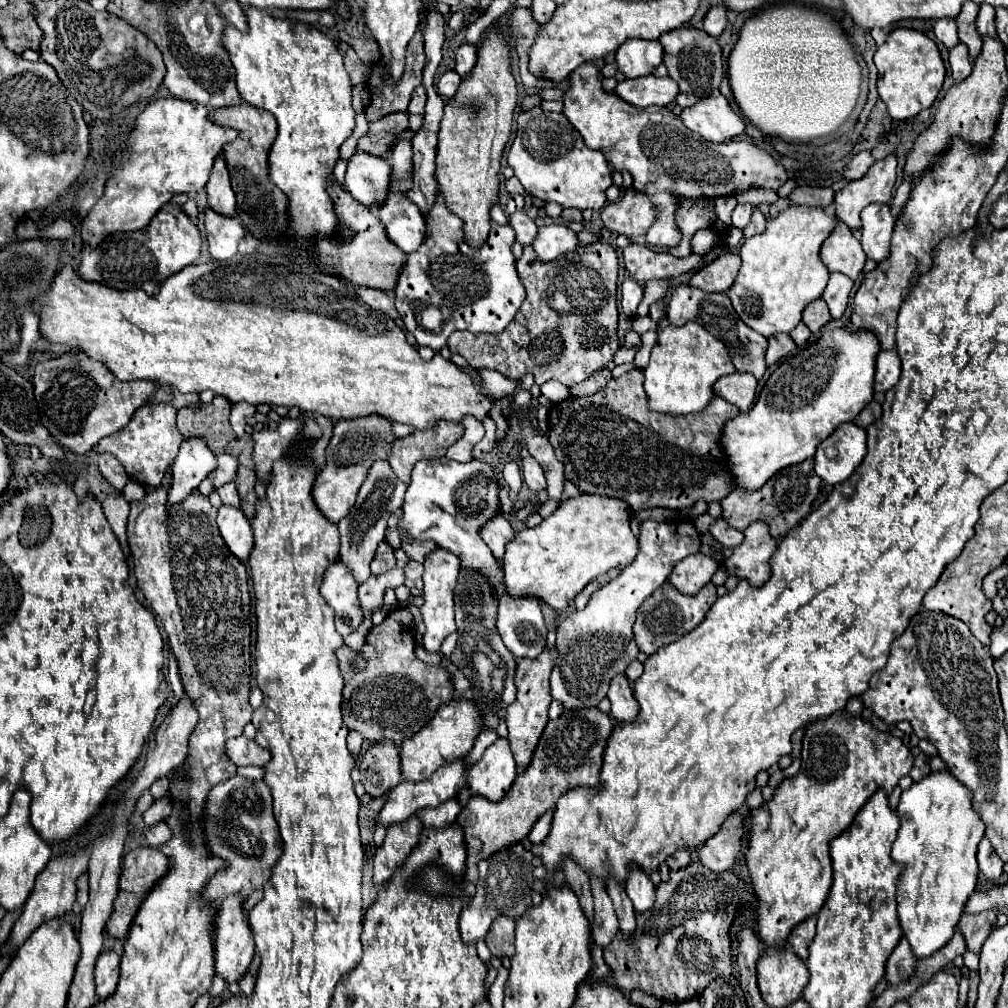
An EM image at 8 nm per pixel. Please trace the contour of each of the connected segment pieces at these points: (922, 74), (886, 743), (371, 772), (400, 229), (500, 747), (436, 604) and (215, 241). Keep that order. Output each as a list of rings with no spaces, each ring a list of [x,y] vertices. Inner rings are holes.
[[[893,29],[887,41],[875,51],[873,61],[879,71],[879,97],[887,105],[887,113],[893,119],[911,119],[919,111],[931,107],[937,99],[945,79],[945,65],[937,45],[927,35],[915,29]]]
[[[847,711],[833,713],[825,719],[813,721],[805,729],[801,771],[793,777],[785,777],[769,803],[763,803],[757,811],[751,811],[751,831],[747,839],[747,867],[751,885],[759,897],[759,929],[757,935],[767,947],[781,947],[791,929],[811,915],[817,915],[823,907],[831,881],[831,857],[829,841],[841,835],[857,815],[857,811],[869,801],[869,797],[881,787],[887,795],[895,789],[897,781],[913,767],[913,755],[905,743],[889,733],[875,729],[869,721],[855,717]]]
[[[395,743],[373,745],[359,763],[361,783],[373,799],[383,797],[395,783],[401,781],[401,761]]]
[[[391,195],[387,205],[383,209],[377,209],[375,213],[383,225],[387,227],[389,239],[405,253],[413,253],[419,249],[419,245],[425,241],[427,229],[425,229],[425,219],[411,203],[409,199],[405,201],[399,195]]]
[[[507,739],[491,743],[481,761],[467,771],[467,789],[489,801],[501,801],[517,777],[515,759]]]
[[[437,549],[425,559],[425,573],[423,573],[423,607],[421,617],[425,623],[425,635],[423,635],[423,647],[427,653],[439,653],[441,643],[447,635],[455,631],[455,619],[453,619],[453,587],[457,583],[459,575],[459,559],[451,555],[449,551]]]
[[[211,209],[205,213],[205,231],[209,253],[213,259],[229,259],[237,253],[237,245],[245,235],[243,225],[233,217],[223,217]]]

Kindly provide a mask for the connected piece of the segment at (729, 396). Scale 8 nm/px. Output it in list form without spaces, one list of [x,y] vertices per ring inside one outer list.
[[[731,373],[713,385],[713,393],[735,405],[739,411],[749,411],[755,399],[755,387],[757,379],[753,375]]]

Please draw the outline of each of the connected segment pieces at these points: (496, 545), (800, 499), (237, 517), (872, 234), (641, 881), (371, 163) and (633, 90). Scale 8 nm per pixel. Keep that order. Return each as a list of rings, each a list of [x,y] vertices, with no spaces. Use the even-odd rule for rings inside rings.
[[[495,515],[493,519],[489,519],[483,527],[481,527],[481,539],[487,543],[487,547],[493,551],[495,559],[503,559],[503,553],[505,553],[505,545],[513,539],[515,531],[513,527],[509,525],[509,521],[503,517],[503,515]]]
[[[805,459],[803,463],[791,465],[775,473],[761,489],[755,493],[747,493],[741,489],[733,489],[723,501],[723,519],[731,527],[743,532],[743,529],[753,521],[763,521],[769,525],[769,533],[775,541],[781,541],[797,523],[801,523],[811,511],[811,503],[817,497],[821,487],[821,479],[813,471],[813,459]]]
[[[223,505],[217,515],[217,527],[231,555],[245,563],[253,551],[253,531],[243,511]]]
[[[871,203],[865,211],[861,211],[861,221],[863,221],[861,245],[865,255],[877,263],[887,259],[893,223],[895,223],[889,205]]]
[[[631,867],[631,875],[625,883],[625,889],[627,889],[629,899],[633,901],[633,909],[637,915],[653,907],[655,887],[653,887],[651,879],[645,873],[641,873],[637,867]]]
[[[357,151],[347,159],[345,187],[363,205],[377,207],[387,195],[389,173],[391,165],[385,159]]]
[[[643,75],[635,79],[623,79],[621,83],[617,83],[613,93],[623,101],[641,109],[653,105],[669,107],[677,97],[679,87],[671,77],[659,79],[655,75]]]

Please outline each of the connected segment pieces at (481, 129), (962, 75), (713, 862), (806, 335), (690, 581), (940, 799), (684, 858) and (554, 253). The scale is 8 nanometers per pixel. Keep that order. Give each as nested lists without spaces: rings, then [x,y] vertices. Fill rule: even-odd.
[[[489,31],[479,45],[477,65],[469,79],[459,85],[455,99],[445,105],[445,117],[437,147],[437,189],[447,209],[463,221],[463,233],[471,249],[479,249],[491,231],[491,207],[499,203],[499,167],[503,149],[511,137],[517,87],[509,63],[509,39]]]
[[[959,43],[953,49],[949,49],[949,65],[955,81],[963,81],[971,75],[971,61],[965,43]]]
[[[735,811],[721,823],[719,831],[699,851],[701,863],[711,871],[731,869],[739,859],[743,833],[745,833],[745,821],[741,813]]]
[[[799,323],[789,335],[791,335],[791,339],[795,341],[797,347],[805,347],[809,343],[809,339],[811,339],[811,331],[803,323]]]
[[[695,553],[683,561],[679,561],[669,575],[669,581],[685,595],[699,593],[715,575],[719,569],[719,563],[711,559],[709,555]]]
[[[947,771],[931,773],[923,779],[923,783],[913,783],[901,793],[897,811],[901,815],[901,827],[891,851],[891,859],[901,865],[901,875],[897,879],[897,917],[913,955],[917,959],[925,959],[953,937],[955,925],[963,915],[963,907],[975,891],[979,875],[975,847],[979,845],[979,839],[983,839],[983,823],[971,809],[971,791]]]
[[[677,851],[677,853],[673,853],[671,855],[671,859],[667,859],[667,865],[669,865],[669,869],[671,871],[677,871],[677,869],[683,869],[683,867],[687,867],[691,863],[691,853],[689,851]]]
[[[545,225],[537,229],[533,249],[541,261],[553,261],[559,255],[575,251],[579,245],[577,233],[565,225]]]

